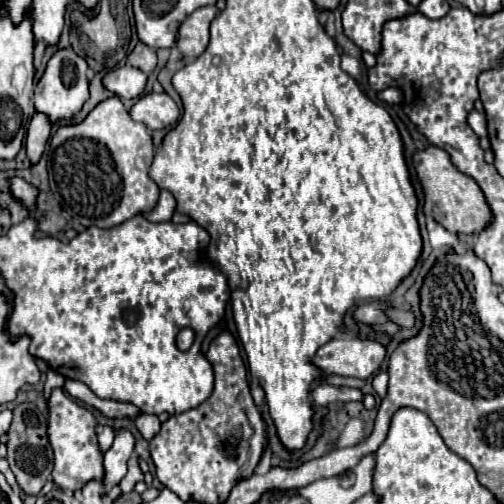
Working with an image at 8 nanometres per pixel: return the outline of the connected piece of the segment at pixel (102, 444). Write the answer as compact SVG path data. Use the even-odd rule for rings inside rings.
M99 426L97 428L97 438L99 438L99 448L105 452L105 450L109 450L109 446L113 444L113 436L115 436L115 432L113 432L113 428L111 426Z

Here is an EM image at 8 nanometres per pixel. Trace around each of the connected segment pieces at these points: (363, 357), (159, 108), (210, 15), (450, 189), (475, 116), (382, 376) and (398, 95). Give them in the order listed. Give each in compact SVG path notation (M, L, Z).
M333 338L323 344L315 356L313 364L325 374L371 378L385 358L385 346L375 340L359 338Z
M151 92L147 96L141 96L133 104L133 108L129 110L129 116L137 122L143 122L151 130L161 130L177 124L179 108L165 92L163 94Z
M205 6L195 10L177 30L177 42L175 48L183 54L185 62L195 60L203 54L203 50L209 44L209 24L215 18L217 8Z
M427 146L425 150L417 150L413 154L413 166L417 172L417 178L423 186L423 214L431 216L437 224L441 224L449 232L465 232L475 234L483 230L491 218L491 210L485 202L485 196L481 188L465 174L461 174L449 160L449 154L437 146Z
M473 110L467 120L469 120L469 126L473 128L473 132L477 132L481 138L487 136L487 122L485 122L485 116L481 112Z
M379 370L375 376L373 376L373 390L383 398L385 392L387 392L387 370Z
M387 88L377 93L378 99L387 104L399 104L403 101L403 94L399 88Z

